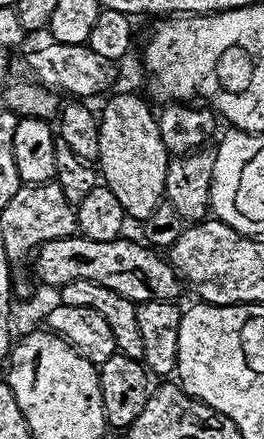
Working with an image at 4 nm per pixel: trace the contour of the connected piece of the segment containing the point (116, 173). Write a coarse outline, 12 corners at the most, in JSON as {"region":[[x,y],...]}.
{"region":[[116,93],[99,113],[99,173],[126,218],[164,198],[171,154],[154,110]]}

